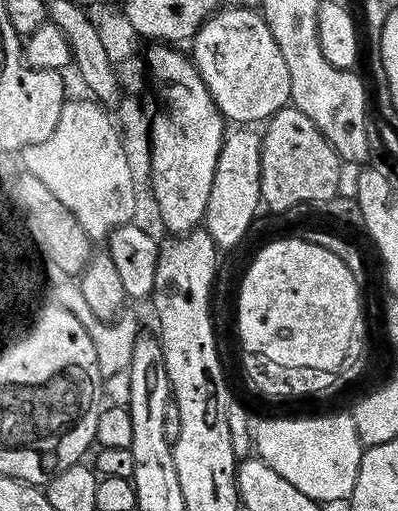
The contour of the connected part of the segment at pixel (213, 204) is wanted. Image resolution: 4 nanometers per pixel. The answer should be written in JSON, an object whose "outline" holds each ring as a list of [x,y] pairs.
{"outline":[[[233,126],[224,131],[223,148],[222,148],[221,156],[219,157],[219,162],[218,162],[218,176],[211,177],[211,190],[208,191],[207,202],[204,205],[203,214],[200,215],[199,221],[197,222],[200,228],[205,230],[209,229],[209,233],[212,239],[214,240],[215,245],[218,248],[218,251],[223,254],[225,254],[225,252],[233,252],[244,244],[253,226],[253,222],[255,220],[257,210],[259,206],[261,208],[263,204],[263,201],[262,201],[263,193],[261,192],[261,156],[263,155],[262,137],[258,133],[255,134],[251,130],[254,130],[254,129],[251,129],[245,126]]]}

